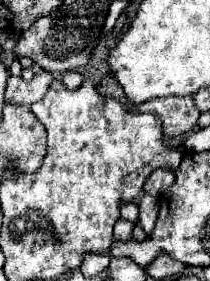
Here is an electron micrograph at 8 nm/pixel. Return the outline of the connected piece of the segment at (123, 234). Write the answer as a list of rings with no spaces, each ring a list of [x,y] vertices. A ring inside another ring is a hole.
[[[119,218],[117,224],[115,224],[115,228],[113,228],[113,236],[115,236],[115,240],[123,240],[123,242],[131,240],[131,230],[133,230],[133,226],[135,226],[133,222]]]

